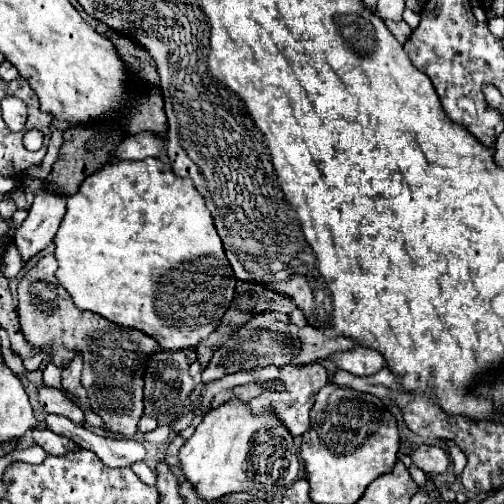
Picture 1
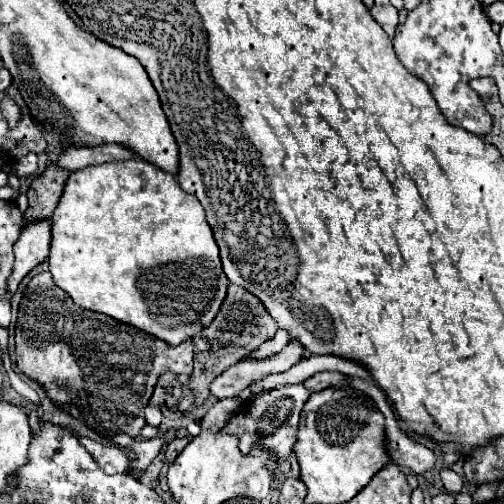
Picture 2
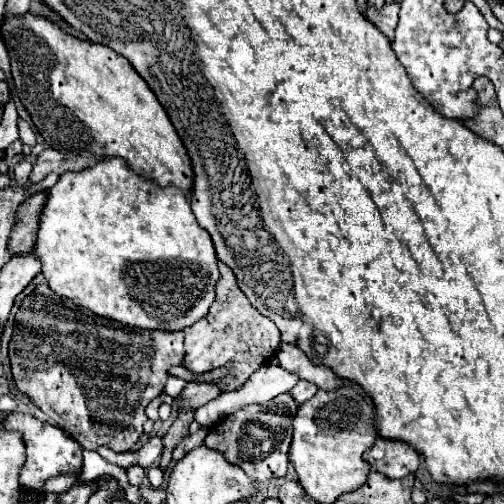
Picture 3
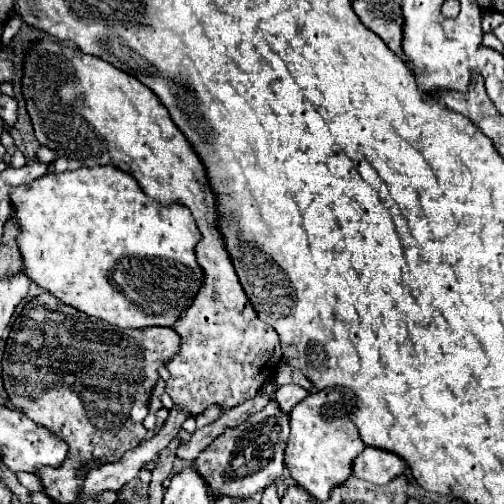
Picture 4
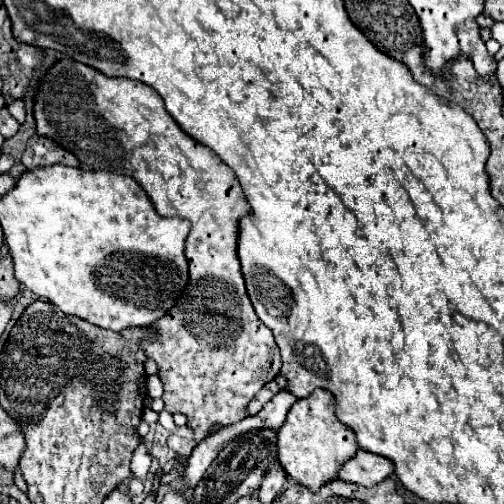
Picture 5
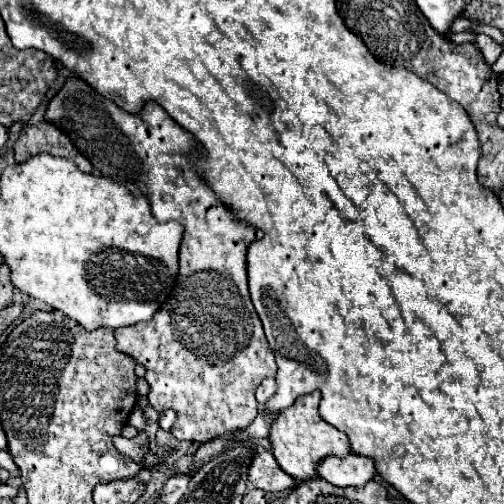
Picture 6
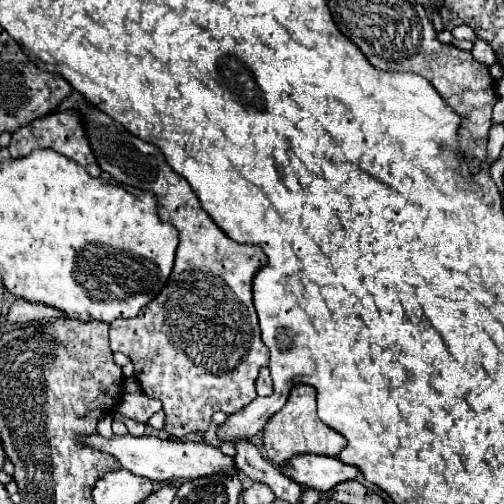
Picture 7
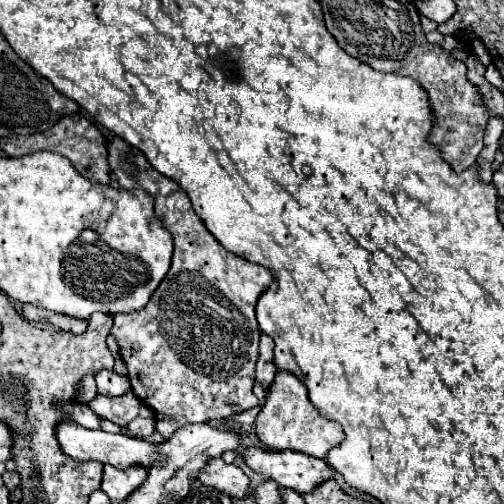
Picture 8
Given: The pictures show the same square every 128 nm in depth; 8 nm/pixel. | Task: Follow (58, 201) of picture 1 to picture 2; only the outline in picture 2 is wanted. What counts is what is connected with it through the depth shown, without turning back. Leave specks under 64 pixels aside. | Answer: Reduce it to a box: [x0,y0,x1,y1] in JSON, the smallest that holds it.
[8,220,50,296]

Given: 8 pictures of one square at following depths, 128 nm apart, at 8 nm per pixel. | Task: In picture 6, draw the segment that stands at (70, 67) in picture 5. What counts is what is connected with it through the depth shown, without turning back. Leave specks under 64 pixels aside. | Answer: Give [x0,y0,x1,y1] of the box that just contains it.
[46,78,276,442]

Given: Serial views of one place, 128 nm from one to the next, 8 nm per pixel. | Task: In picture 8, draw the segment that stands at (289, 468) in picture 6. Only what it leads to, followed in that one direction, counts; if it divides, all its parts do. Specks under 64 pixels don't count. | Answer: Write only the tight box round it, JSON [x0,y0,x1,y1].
[254,372,344,458]

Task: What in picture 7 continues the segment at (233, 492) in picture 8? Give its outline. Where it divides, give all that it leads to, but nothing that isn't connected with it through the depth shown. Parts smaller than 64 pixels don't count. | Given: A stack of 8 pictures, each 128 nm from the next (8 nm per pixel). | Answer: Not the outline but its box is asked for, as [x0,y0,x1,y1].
[78,434,238,482]

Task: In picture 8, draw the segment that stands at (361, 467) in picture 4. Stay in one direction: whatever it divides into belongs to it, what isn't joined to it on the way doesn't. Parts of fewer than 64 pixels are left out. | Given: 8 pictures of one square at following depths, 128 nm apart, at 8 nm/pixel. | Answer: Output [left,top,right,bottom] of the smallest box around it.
[242,446,332,494]

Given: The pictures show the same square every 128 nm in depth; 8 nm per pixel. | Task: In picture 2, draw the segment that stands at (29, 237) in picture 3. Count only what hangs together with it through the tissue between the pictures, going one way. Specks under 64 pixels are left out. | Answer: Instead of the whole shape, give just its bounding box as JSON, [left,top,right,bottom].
[22,166,68,226]

